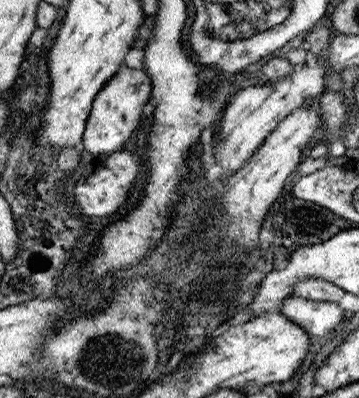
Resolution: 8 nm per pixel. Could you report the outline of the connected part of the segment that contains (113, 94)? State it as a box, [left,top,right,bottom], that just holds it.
[82,64,152,159]

